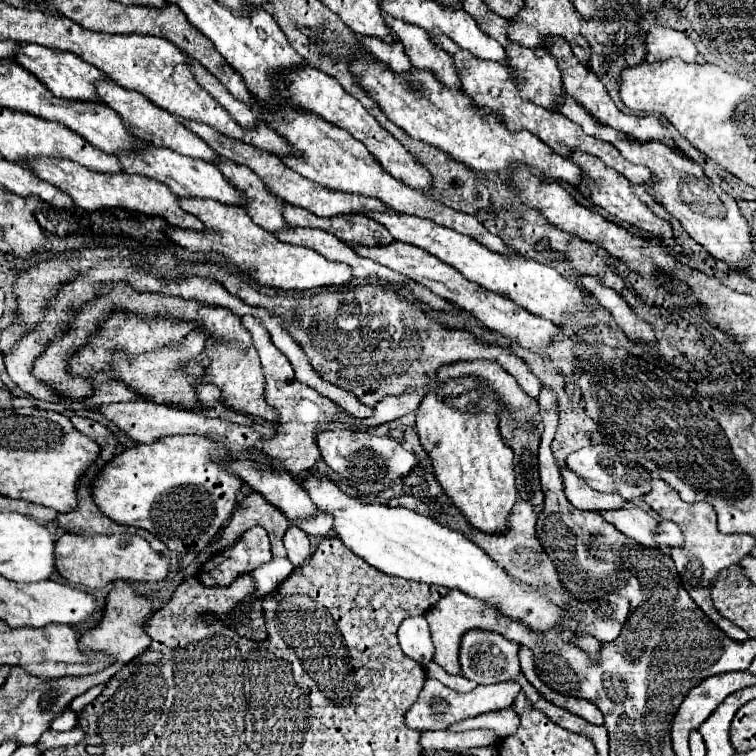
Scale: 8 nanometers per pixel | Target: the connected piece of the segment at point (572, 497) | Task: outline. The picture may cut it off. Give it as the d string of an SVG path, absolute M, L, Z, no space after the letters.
M562 462L558 464L562 478L564 478L564 488L566 488L566 496L568 500L580 508L580 510L596 510L596 512L604 512L604 510L616 510L616 508L624 508L624 504L628 504L628 500L622 500L622 496L618 496L616 492L608 494L608 492L598 492L594 488L590 488L580 476L576 476L574 472L570 472L568 468L562 466Z

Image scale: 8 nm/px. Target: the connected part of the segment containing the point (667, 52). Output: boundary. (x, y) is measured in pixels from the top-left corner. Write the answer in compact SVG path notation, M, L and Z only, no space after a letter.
M664 26L650 28L646 36L646 48L656 60L680 58L684 62L696 62L700 58L696 44L684 32Z

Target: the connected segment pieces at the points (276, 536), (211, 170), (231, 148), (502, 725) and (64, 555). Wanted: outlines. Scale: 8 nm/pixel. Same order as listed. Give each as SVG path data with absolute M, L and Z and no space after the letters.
M254 492L238 504L232 520L228 522L220 538L238 538L248 528L262 526L271 540L272 555L286 557L283 536L289 524L289 520L286 520L286 516L278 508L270 506L262 494Z
M152 146L142 152L134 152L134 154L124 152L118 156L118 160L122 162L124 172L156 178L156 180L164 182L166 186L170 186L170 190L182 198L206 198L206 200L216 200L220 204L230 204L230 206L246 206L246 202L248 202L246 196L226 180L226 176L220 172L218 166L202 162L202 160L186 158L168 148Z
M184 120L186 128L190 128L192 132L196 132L202 140L206 140L206 144L210 148L214 148L218 154L222 154L224 158L228 160L234 160L236 164L242 164L242 166L248 166L252 168L260 178L262 182L280 198L284 198L288 204L292 206L300 206L316 216L322 216L322 218L332 218L332 216L346 216L346 214L366 214L366 212L394 212L392 208L384 206L380 200L376 198L366 198L366 196L354 196L354 194L346 194L346 192L334 192L334 190L328 190L328 188L322 188L320 184L314 184L306 178L302 178L298 172L294 172L292 168L288 168L278 156L274 154L268 154L268 152L262 152L258 150L256 146L252 144L246 144L242 140L234 140L234 138L226 138L224 134L220 134L218 130L206 126L206 124L200 124L200 122L192 122L192 120Z
M512 707L498 710L498 712L486 712L486 714L480 714L476 718L468 718L464 722L458 722L458 724L452 724L450 730L454 732L466 732L466 730L492 730L496 732L498 740L508 736L508 734L514 734L519 725L519 718Z
M64 532L56 542L56 560L58 560L58 572L70 580L72 584L84 584L88 588L104 588L106 584L122 578L122 580L138 580L138 582L160 582L168 574L168 560L150 548L150 544L138 536L138 534L70 534Z

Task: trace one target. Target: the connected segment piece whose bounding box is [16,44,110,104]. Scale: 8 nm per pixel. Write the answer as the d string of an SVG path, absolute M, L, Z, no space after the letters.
M22 44L18 48L16 62L20 66L24 66L30 74L34 74L58 98L104 104L102 98L98 96L96 84L98 82L110 82L110 78L102 76L102 72L98 72L98 68L94 68L92 64L86 64L84 60L80 60L78 56L74 56L70 52L58 52L58 50L52 50L46 46L38 46L38 44Z

